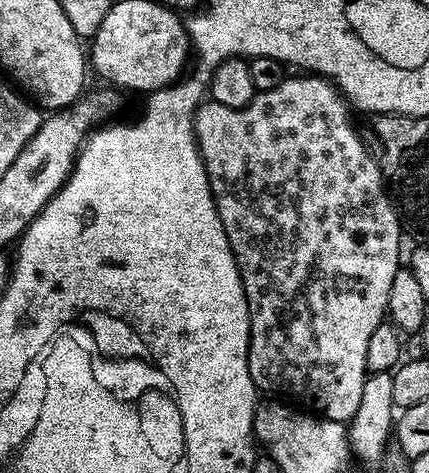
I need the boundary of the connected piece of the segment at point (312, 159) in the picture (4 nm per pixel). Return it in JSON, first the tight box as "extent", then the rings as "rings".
{"extent":[194,74,404,422],"rings":[[[290,74],[284,82],[280,82],[280,86],[258,92],[252,98],[252,102],[244,108],[220,106],[220,102],[207,99],[199,104],[198,112],[194,116],[194,137],[198,139],[198,152],[206,163],[210,193],[214,195],[218,217],[226,231],[232,254],[236,258],[236,266],[248,302],[250,383],[259,393],[270,392],[266,394],[274,398],[285,398],[321,416],[323,420],[343,422],[349,422],[360,408],[360,398],[364,394],[368,375],[366,370],[368,341],[371,340],[376,326],[380,326],[387,319],[388,290],[392,287],[392,278],[396,278],[400,267],[398,255],[402,252],[402,236],[404,237],[404,229],[398,222],[398,211],[394,208],[386,181],[382,179],[382,171],[378,169],[372,154],[364,146],[356,124],[354,128],[353,122],[350,121],[349,111],[351,112],[351,109],[347,101],[331,81],[317,74]]]}

